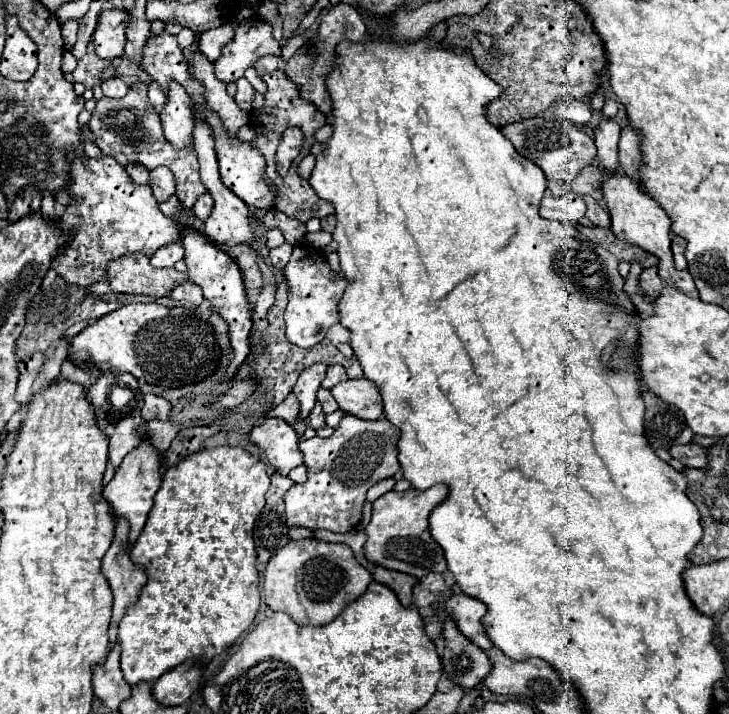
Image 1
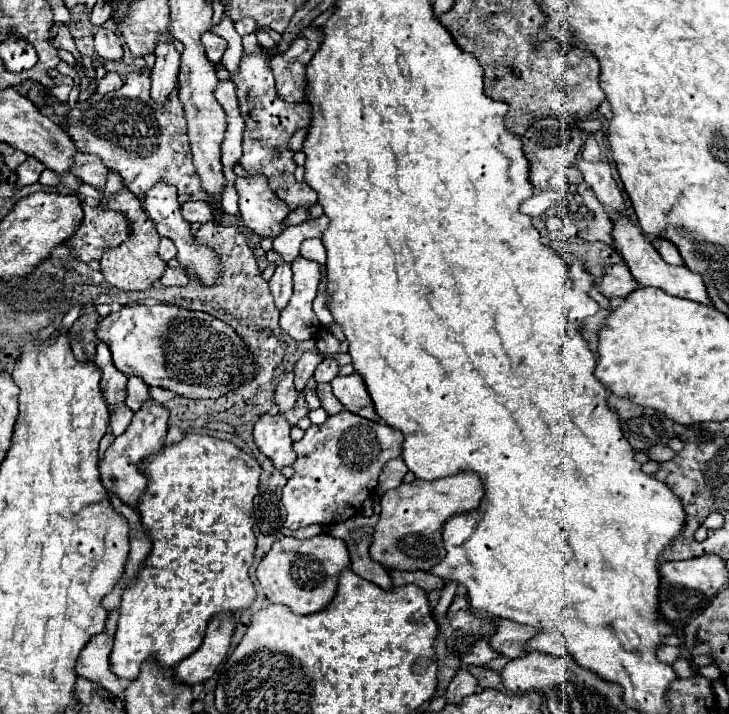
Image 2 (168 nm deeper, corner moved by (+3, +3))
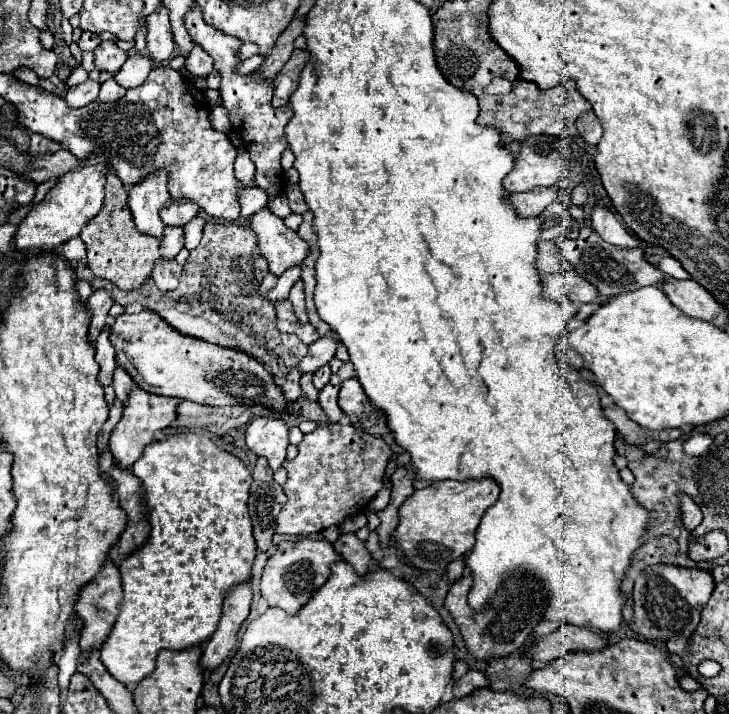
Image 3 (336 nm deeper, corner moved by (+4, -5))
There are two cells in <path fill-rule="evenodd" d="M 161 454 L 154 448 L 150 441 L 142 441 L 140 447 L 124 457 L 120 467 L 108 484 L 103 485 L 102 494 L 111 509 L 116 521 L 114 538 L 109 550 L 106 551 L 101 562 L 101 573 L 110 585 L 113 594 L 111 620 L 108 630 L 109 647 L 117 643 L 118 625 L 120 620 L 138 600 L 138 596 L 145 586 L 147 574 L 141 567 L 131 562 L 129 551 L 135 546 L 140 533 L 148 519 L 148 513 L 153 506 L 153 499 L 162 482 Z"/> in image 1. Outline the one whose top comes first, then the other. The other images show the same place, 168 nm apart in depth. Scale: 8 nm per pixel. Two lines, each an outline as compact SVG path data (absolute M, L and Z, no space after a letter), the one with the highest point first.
M142 441L140 447L124 457L120 467L108 484L103 485L102 494L111 509L115 521L125 520L129 525L129 540L127 551L131 551L138 541L140 533L148 519L148 513L153 506L153 499L162 482L161 454L150 441Z
M120 520L116 522L114 538L109 550L106 551L101 562L101 573L106 578L110 585L110 590L113 594L113 605L111 611L111 620L108 630L109 647L113 647L117 643L118 625L120 620L126 614L126 610L130 608L138 600L138 596L145 586L147 581L147 574L141 567L137 567L131 562L130 555L127 551L127 544L129 540L129 525L127 521Z

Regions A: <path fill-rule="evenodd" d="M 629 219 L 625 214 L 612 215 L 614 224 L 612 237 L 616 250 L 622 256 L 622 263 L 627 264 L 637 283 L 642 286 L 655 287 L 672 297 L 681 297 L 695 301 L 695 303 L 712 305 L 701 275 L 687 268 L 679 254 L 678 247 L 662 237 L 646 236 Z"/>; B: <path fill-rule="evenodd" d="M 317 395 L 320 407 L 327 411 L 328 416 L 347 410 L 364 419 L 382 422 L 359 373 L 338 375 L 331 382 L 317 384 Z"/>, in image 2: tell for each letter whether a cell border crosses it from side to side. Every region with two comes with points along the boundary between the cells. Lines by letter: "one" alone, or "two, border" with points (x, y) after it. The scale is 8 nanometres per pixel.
A: two, border (649, 237), (650, 243), (664, 260), (674, 265), (684, 264)
B: two, border (331, 382), (331, 390), (334, 396), (345, 409)

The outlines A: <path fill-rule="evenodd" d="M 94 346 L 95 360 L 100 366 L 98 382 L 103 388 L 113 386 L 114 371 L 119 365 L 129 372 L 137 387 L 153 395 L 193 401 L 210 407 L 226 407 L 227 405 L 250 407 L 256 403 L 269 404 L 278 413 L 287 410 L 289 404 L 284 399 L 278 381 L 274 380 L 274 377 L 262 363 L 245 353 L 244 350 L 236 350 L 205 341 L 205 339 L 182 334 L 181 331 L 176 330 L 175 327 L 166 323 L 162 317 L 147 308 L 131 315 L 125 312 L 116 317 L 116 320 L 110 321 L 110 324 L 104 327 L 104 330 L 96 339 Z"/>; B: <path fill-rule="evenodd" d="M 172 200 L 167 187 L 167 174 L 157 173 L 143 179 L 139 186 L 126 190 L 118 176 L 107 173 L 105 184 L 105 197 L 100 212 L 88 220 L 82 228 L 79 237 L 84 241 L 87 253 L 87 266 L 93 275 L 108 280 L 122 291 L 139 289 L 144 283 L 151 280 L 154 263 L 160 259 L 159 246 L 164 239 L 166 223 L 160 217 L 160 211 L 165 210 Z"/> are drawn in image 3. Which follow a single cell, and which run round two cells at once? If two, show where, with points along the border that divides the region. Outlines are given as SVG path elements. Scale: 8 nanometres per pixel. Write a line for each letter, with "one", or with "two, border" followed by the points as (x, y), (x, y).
A: two, border (110, 324), (108, 338), (115, 351), (114, 359), (118, 364)
B: two, border (127, 190), (127, 205), (133, 223), (139, 230), (150, 234), (159, 242)

